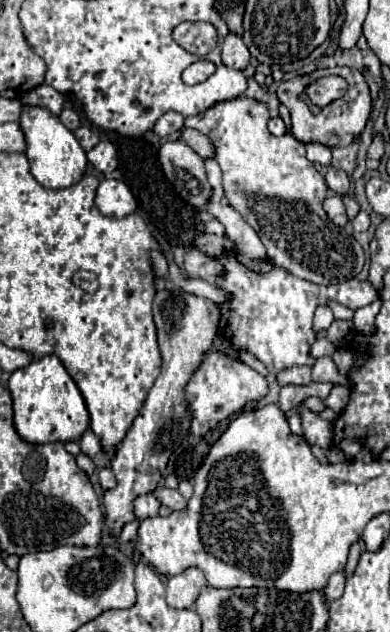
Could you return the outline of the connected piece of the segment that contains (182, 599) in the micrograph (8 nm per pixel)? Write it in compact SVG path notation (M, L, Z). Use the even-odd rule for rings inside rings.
M185 569L183 573L169 577L167 603L177 609L193 609L197 595L205 585L207 585L207 579L199 569Z

